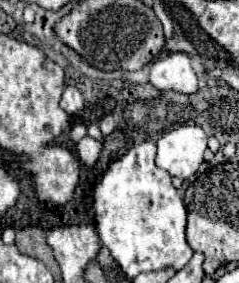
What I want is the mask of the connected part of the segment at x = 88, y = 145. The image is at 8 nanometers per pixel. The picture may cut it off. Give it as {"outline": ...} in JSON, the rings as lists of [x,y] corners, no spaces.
{"outline":[[[84,136],[78,144],[76,144],[76,150],[78,150],[78,158],[84,166],[92,166],[96,164],[100,152],[102,152],[102,142],[90,138],[90,136]]]}

